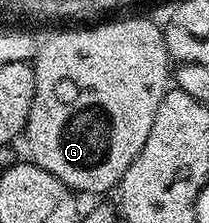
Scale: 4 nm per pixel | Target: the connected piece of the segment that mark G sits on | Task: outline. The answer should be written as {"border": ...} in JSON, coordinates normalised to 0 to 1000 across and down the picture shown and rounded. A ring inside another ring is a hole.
{"border":[[[565,85],[550,103],[507,99],[526,94],[416,117],[431,121],[416,139],[297,139],[282,157],[249,161],[201,215],[187,206],[153,265],[163,430],[115,592],[124,659],[144,673],[139,709],[177,749],[201,749],[230,776],[249,776],[306,834],[359,865],[507,857],[522,839],[560,843],[579,825],[612,740],[632,740],[651,686],[689,668],[689,632],[708,632],[708,592],[727,578],[727,543],[746,543],[746,489],[766,489],[766,453],[785,453],[794,413],[823,390],[823,269],[794,215],[794,161],[761,108],[751,121],[718,85]]]}

